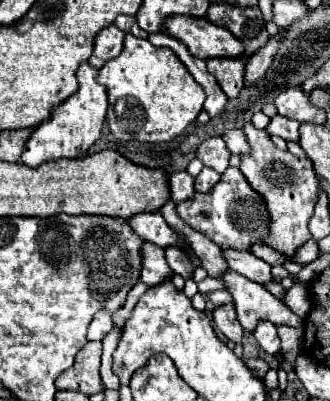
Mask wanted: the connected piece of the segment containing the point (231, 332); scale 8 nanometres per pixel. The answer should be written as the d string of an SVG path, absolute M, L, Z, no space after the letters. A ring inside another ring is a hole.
M229 304L229 306L219 306L219 308L215 308L213 320L215 320L217 328L219 328L229 340L233 340L235 344L241 344L241 342L243 342L245 330L243 330L243 326L239 324L237 312L235 312L235 308L233 308L231 304Z

